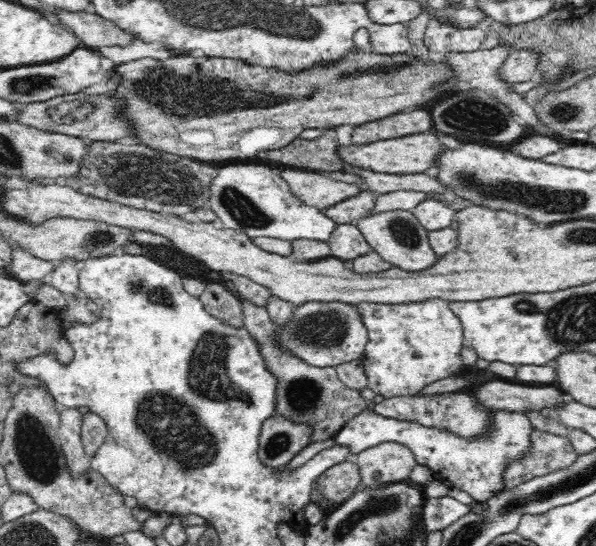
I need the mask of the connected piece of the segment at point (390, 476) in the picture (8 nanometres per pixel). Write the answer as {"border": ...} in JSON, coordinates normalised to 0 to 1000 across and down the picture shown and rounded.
{"border":[[[639,811],[599,832],[599,846],[607,877],[606,896],[643,897],[648,890],[674,885],[700,855],[693,830],[671,811]]]}

